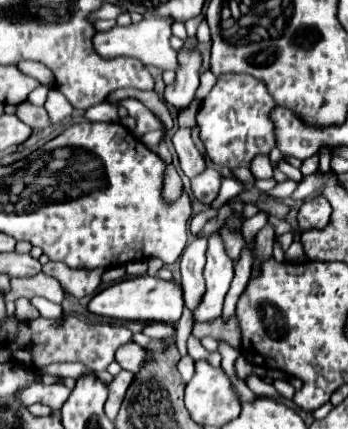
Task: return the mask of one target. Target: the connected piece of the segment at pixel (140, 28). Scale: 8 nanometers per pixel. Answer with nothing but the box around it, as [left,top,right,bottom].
[92,18,178,70]

